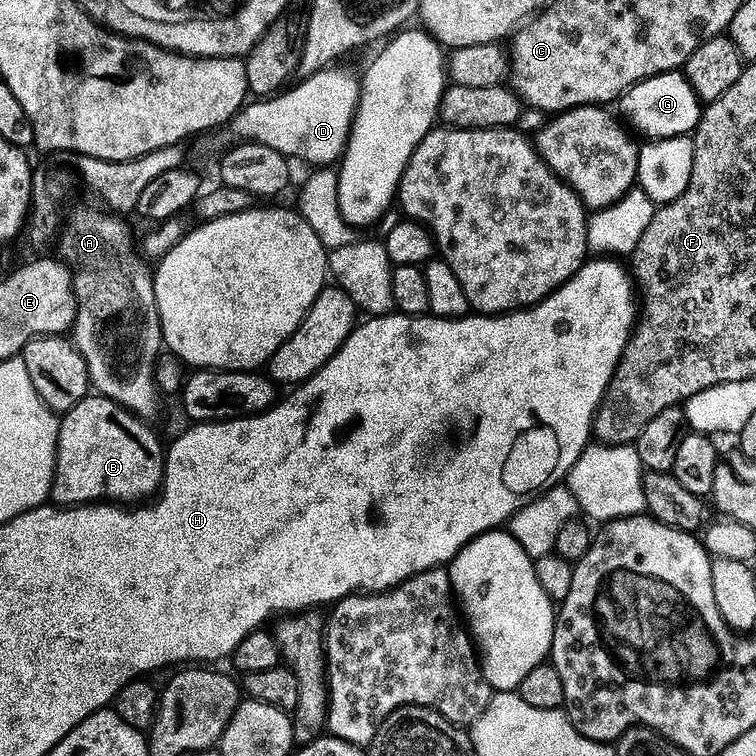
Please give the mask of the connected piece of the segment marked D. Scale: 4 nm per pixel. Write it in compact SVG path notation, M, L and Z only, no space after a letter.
M340 67L320 71L274 97L249 103L232 120L233 141L270 146L289 159L298 158L316 168L335 165L348 146L362 85L358 76Z

